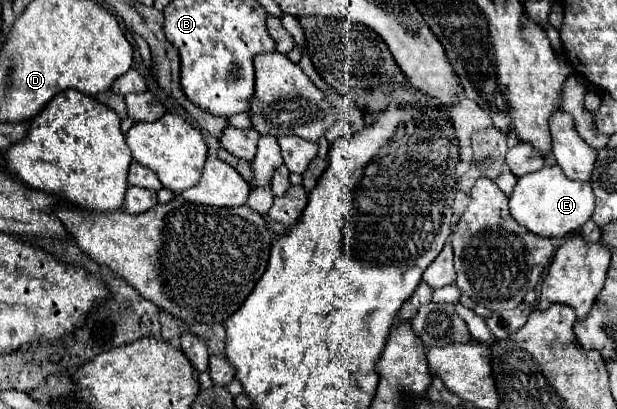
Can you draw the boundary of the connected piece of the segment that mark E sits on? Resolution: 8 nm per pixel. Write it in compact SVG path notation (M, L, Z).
M559 165L543 167L535 173L519 177L513 193L509 195L509 209L513 219L541 237L565 237L581 229L583 223L593 215L593 207L595 197L591 185L565 177Z

